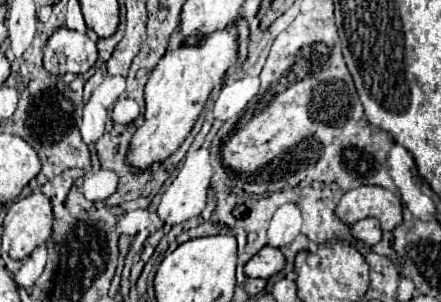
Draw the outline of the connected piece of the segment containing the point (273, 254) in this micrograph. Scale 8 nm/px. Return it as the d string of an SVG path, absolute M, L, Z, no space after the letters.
M264 246L256 256L252 256L246 262L244 274L248 278L270 278L278 274L284 268L284 264L286 264L286 258L278 248Z

